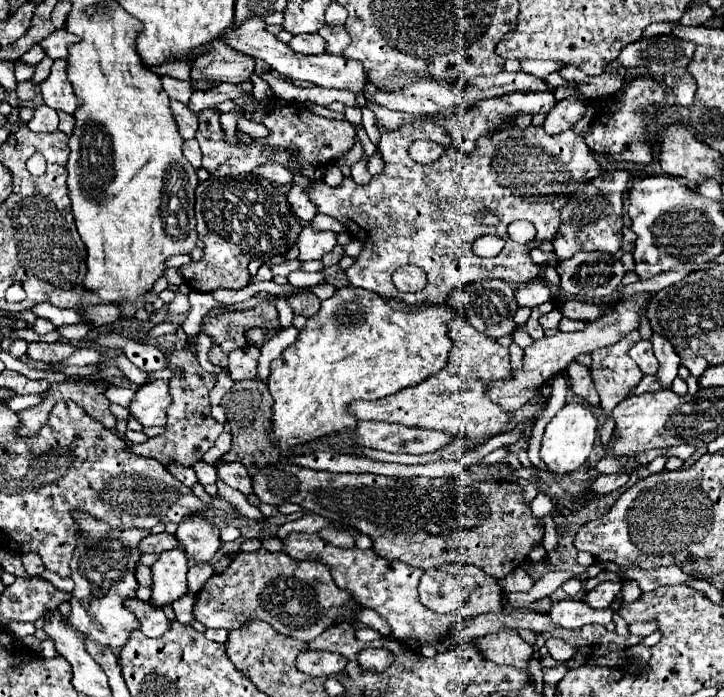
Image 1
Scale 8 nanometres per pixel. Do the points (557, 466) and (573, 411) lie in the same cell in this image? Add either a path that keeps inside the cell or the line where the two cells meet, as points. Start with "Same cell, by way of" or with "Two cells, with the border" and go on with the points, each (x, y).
Same cell, by way of (561, 456)

